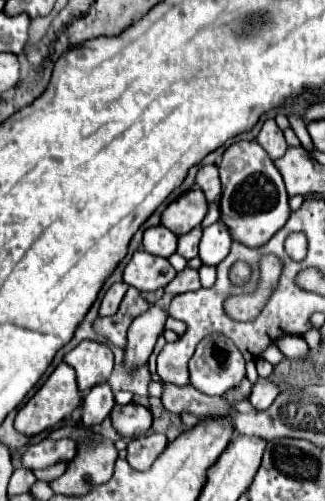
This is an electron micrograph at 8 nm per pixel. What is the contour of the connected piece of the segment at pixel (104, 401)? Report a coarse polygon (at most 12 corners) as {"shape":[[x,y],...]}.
{"shape":[[109,384],[91,388],[83,400],[83,426],[101,424],[115,406]]}

